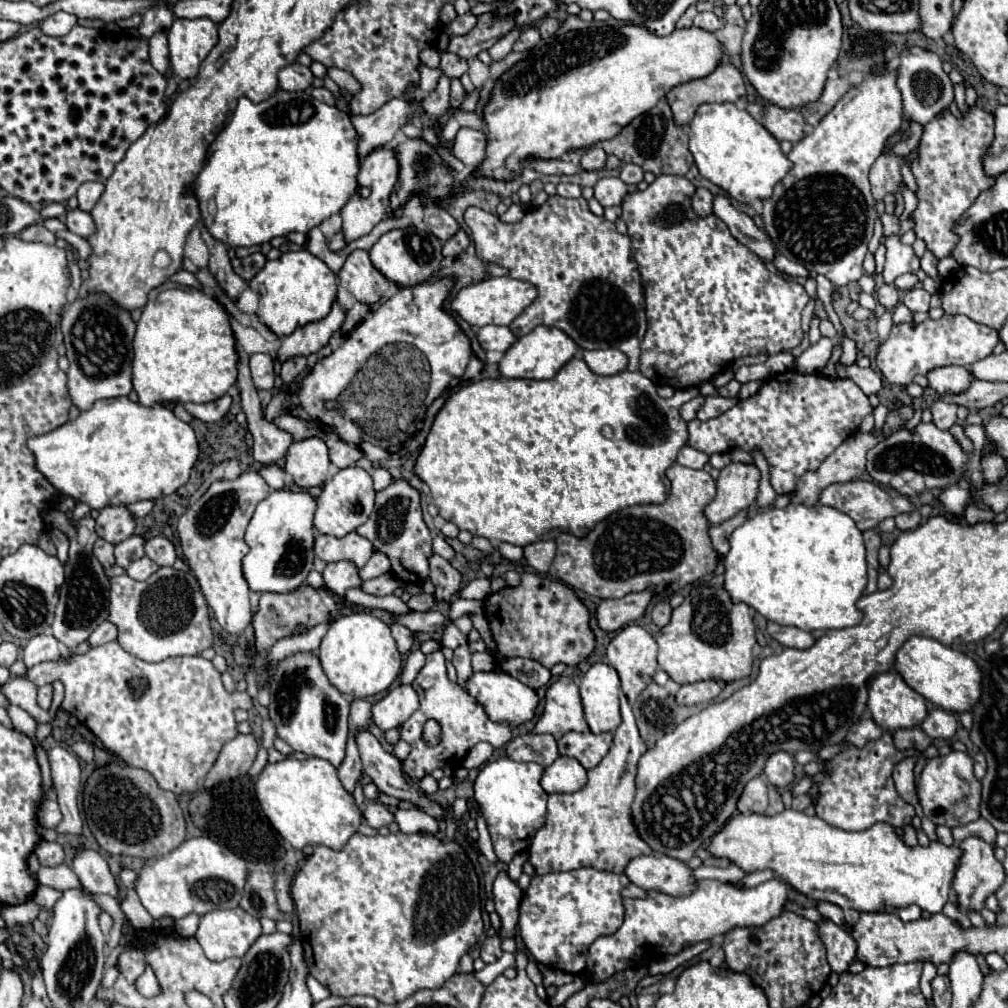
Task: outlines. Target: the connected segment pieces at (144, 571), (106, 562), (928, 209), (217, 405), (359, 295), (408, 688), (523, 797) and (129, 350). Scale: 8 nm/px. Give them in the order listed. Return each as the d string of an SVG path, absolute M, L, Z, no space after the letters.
M143 556L143 558L139 558L139 560L135 560L135 562L131 562L131 566L127 568L127 574L133 578L133 580L147 580L151 574L155 574L159 570L159 566L153 562L153 560L149 560L147 556Z
M99 538L99 540L95 542L95 556L97 556L97 560L99 560L105 568L113 566L113 564L115 564L113 544L109 544L109 542L105 542L103 538Z
M971 108L963 118L955 118L951 112L931 120L921 136L919 160L911 162L911 172L919 184L917 198L919 206L913 212L915 234L927 242L927 248L935 252L937 258L945 258L955 248L953 224L955 220L975 202L975 196L983 188L991 188L995 178L983 172L983 152L991 146L993 140L993 114Z
M223 396L223 398L215 400L215 402L207 402L207 404L187 402L187 404L185 404L185 410L187 410L193 418L197 418L197 420L201 420L201 422L219 422L219 420L227 414L229 406L231 406L231 396Z
M355 250L349 254L345 260L341 272L339 272L339 282L343 288L347 288L353 298L361 304L367 304L369 308L377 308L379 300L383 294L393 286L369 260L369 252L365 250Z
M411 684L393 688L385 698L373 706L373 722L377 728L399 728L419 708L419 696Z
M497 758L493 762L487 762L475 778L473 800L479 804L481 814L487 820L495 854L503 864L509 864L515 854L527 852L533 836L545 824L547 792L539 784L541 776L543 766L535 762L515 762L507 758Z
M89 292L85 298L77 298L75 302L67 304L61 316L61 330L65 338L65 348L67 348L67 358L69 358L69 394L73 404L79 410L91 408L95 400L101 398L117 398L117 396L127 396L133 390L131 384L131 362L133 362L133 334L135 334L135 322L131 318L131 312L119 308L107 294L103 292Z

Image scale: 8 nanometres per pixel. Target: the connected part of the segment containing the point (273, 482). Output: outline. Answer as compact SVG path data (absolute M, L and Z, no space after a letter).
M275 464L265 466L259 474L265 478L265 482L271 486L271 490L281 490L281 488L283 488L283 478L285 478L285 472L283 472L279 466L275 466Z

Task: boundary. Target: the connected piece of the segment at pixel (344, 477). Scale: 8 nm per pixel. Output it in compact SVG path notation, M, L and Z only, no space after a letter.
M347 466L325 482L325 486L317 498L315 528L323 534L343 538L345 534L357 530L361 524L367 522L367 518L373 510L373 504L375 504L375 490L373 490L373 480L371 480L369 472L365 472L359 466Z

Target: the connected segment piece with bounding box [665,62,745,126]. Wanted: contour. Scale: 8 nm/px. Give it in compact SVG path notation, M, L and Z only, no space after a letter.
M723 62L709 76L675 86L667 92L665 100L671 106L675 124L683 126L693 120L695 110L703 102L737 102L741 96L745 96L741 72L733 64Z

